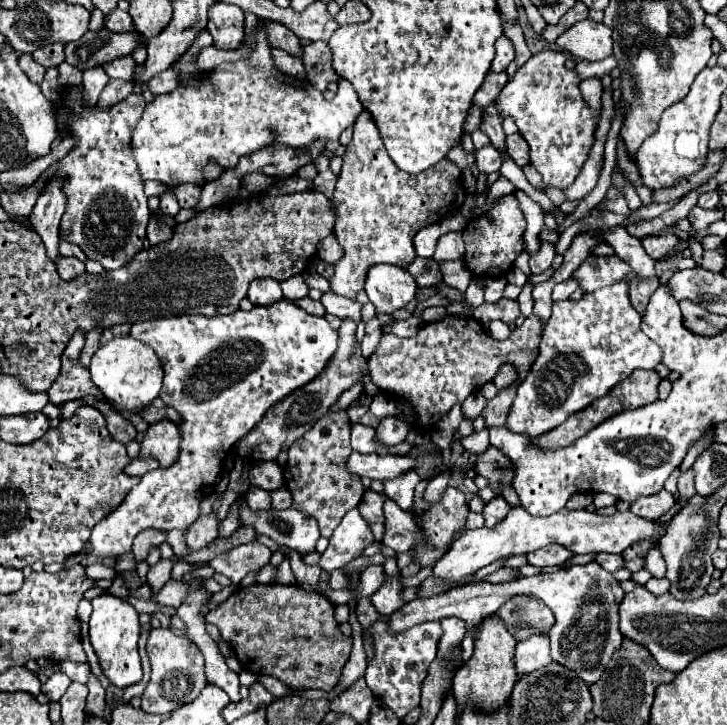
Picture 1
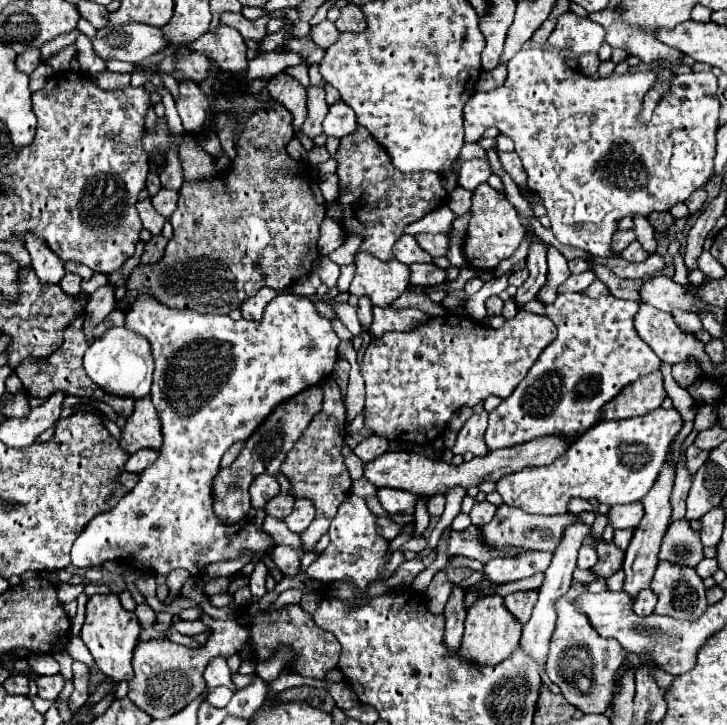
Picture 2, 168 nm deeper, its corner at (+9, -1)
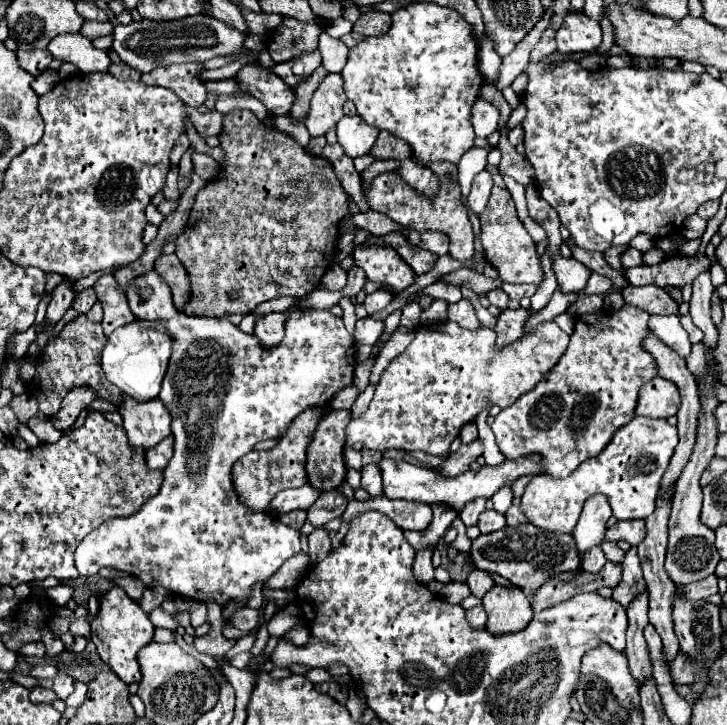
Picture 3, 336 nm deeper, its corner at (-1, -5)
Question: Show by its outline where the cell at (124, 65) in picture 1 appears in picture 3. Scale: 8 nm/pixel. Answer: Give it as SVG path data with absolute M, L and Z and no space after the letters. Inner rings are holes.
M80 33L60 35L50 41L48 51L55 59L74 63L82 73L104 73L108 71L110 57L106 51L92 47L92 43Z

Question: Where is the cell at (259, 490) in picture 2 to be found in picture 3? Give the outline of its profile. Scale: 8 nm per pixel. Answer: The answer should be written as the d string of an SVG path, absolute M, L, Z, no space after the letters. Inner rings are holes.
M304 485L300 489L284 489L276 493L276 497L270 501L266 513L272 513L274 517L280 517L292 509L308 509L320 491L316 491L312 485Z

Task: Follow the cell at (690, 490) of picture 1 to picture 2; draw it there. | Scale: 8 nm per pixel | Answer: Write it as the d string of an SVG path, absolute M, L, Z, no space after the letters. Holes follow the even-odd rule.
M690 445L688 451L686 451L686 461L688 461L688 469L692 473L696 473L706 461L708 461L708 455L710 451L708 449L698 449L696 445Z

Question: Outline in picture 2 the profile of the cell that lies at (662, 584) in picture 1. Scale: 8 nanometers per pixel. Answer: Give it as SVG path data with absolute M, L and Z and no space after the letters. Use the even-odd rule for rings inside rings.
M644 589L644 591L638 595L638 599L634 601L634 613L636 613L638 617L648 617L648 615L654 613L654 605L656 605L654 593L650 593L650 589Z

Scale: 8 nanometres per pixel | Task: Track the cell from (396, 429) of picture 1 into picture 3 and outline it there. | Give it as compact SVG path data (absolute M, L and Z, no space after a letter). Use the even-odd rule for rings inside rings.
M368 463L362 469L362 487L372 497L382 495L382 477L380 477L380 465L378 463Z

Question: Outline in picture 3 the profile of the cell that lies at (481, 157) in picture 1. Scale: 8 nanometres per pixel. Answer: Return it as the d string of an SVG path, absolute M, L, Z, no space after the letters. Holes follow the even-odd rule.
M484 169L484 171L480 171L476 177L474 177L474 181L472 181L472 191L470 191L470 195L468 195L468 203L470 203L470 207L472 207L472 211L476 213L476 215L480 215L482 211L484 211L484 207L486 207L486 203L488 203L488 197L490 197L490 189L492 189L492 175Z

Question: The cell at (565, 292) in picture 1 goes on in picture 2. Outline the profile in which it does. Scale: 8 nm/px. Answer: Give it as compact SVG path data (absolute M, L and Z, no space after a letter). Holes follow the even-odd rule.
M586 271L580 275L570 275L562 285L560 285L560 293L570 293L570 291L584 291L592 281L596 279L594 271Z

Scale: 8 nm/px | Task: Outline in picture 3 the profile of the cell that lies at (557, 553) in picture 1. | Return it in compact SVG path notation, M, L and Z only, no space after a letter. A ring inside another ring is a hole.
M474 569L474 571L468 575L466 585L470 587L472 595L476 595L476 597L484 597L484 595L488 593L488 589L492 589L492 585L496 585L496 583L494 583L494 579L492 579L492 575L490 575L488 571Z

